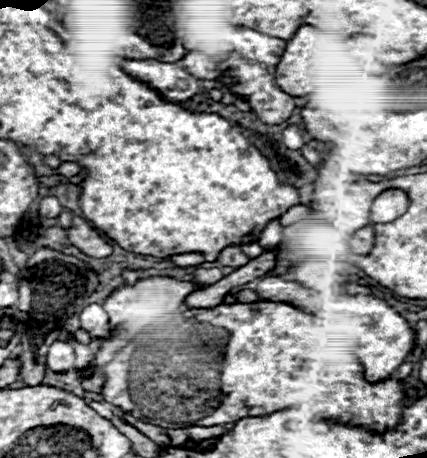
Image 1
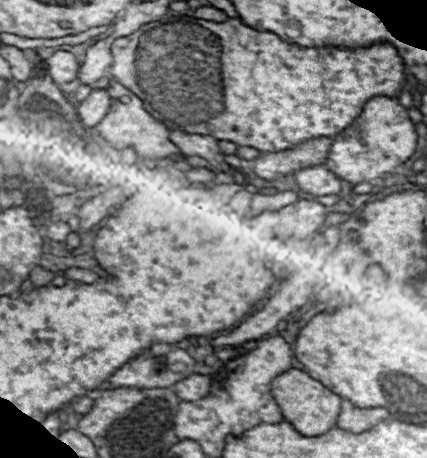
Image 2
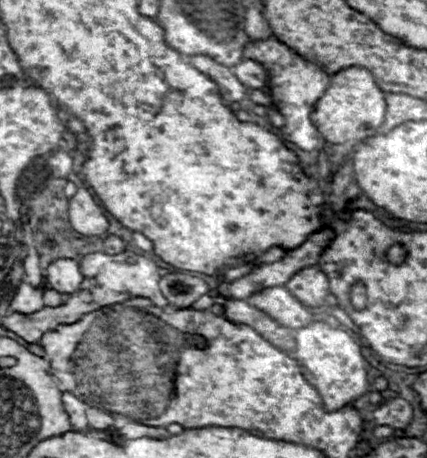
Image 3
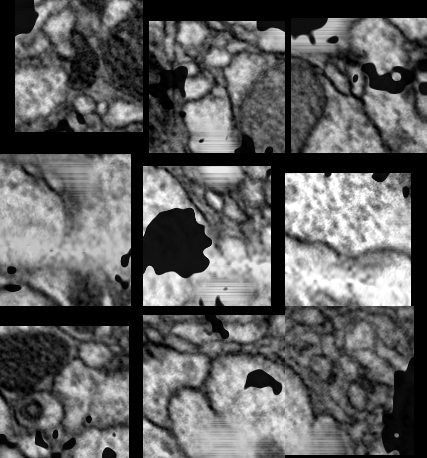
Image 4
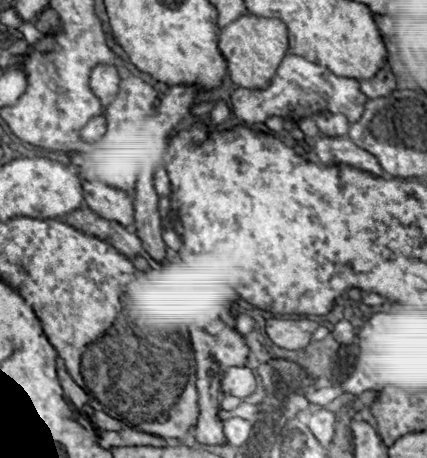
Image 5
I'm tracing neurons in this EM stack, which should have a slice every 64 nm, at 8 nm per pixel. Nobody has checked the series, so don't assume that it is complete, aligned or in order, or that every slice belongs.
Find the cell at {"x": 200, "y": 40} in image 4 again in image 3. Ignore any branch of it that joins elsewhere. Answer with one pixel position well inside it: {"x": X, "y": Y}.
{"x": 28, "y": 298}

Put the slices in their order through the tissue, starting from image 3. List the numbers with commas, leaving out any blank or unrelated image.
3, 5, 1, 2, 4

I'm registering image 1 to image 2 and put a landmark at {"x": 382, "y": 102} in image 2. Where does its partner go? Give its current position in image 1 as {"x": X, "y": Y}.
{"x": 377, "y": 376}

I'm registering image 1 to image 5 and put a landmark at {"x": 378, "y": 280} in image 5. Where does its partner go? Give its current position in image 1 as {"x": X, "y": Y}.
{"x": 60, "y": 145}

